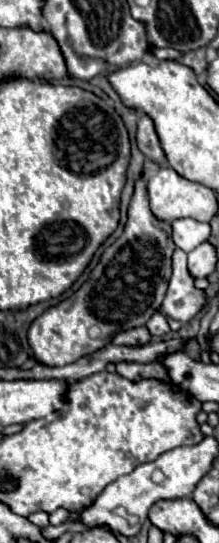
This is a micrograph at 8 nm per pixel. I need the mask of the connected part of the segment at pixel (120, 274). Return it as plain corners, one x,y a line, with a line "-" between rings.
139,178
129,204
129,220
123,234
103,252
81,292
47,308
29,328
29,344
39,362
63,366
101,350
111,336
127,328
143,326
161,306
171,278
171,256
175,244
171,224
159,220
147,200
147,180

